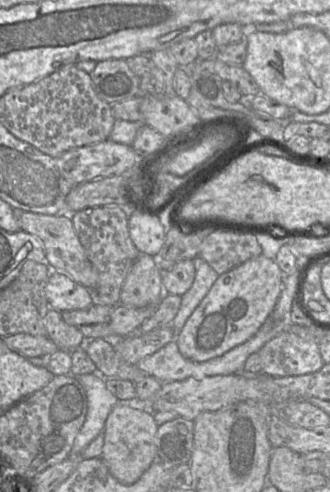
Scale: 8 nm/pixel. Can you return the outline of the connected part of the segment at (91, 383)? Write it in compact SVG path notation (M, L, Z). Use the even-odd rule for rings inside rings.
M99 369L75 377L85 390L88 410L68 458L80 458L82 450L104 430L110 412L118 403L117 398L107 389L106 379L100 375Z

